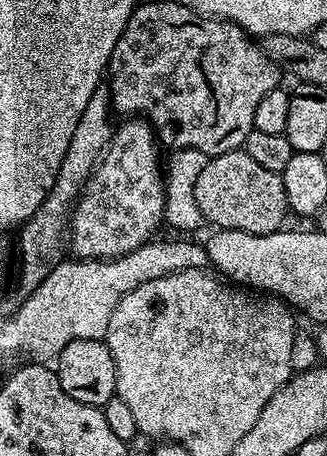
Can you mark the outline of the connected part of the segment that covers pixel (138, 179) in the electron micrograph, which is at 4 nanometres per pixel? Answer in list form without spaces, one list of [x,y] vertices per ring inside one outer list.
[[[126,118],[121,123],[72,204],[68,242],[70,238],[71,253],[79,260],[114,260],[135,252],[141,244],[151,243],[153,232],[164,224],[164,164],[158,161],[158,137],[144,118]]]

